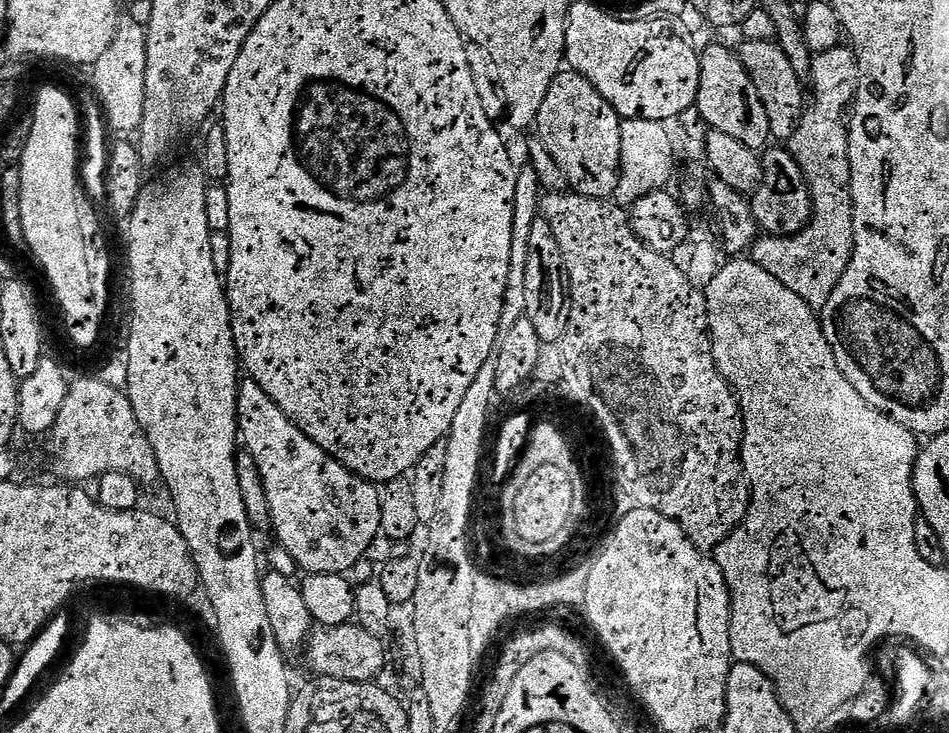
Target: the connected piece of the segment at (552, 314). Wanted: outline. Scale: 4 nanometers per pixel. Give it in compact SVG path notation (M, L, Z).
M537 218L531 227L529 253L526 259L526 316L534 324L540 343L560 343L568 325L568 305L570 288L566 283L564 259L558 246L558 238L554 238L554 230L550 230L550 222Z

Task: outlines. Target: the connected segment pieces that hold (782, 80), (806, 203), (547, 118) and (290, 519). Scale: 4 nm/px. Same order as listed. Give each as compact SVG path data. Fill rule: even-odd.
M752 41L742 43L738 48L740 60L746 66L758 94L762 98L762 106L766 106L766 118L770 118L770 130L772 140L776 142L787 142L791 140L800 124L800 118L806 111L806 92L802 78L790 64L790 58L781 50L779 44L768 41Z
M772 146L763 153L762 163L764 173L760 185L750 196L757 229L769 236L798 234L812 220L812 195L798 162L787 147Z
M562 70L550 82L550 90L542 102L542 110L538 110L538 118L534 125L534 132L540 135L539 147L544 148L554 162L561 167L561 172L567 180L567 187L571 191L589 196L595 200L607 201L616 196L616 187L620 181L620 159L622 158L622 130L621 118L598 94L596 87L582 74L571 70Z
M250 378L240 381L238 388L238 436L242 448L253 456L266 490L271 531L276 531L288 556L308 574L348 574L368 552L368 547L381 535L381 489L371 480L355 476L342 462L338 462L322 446L318 446L276 405Z

